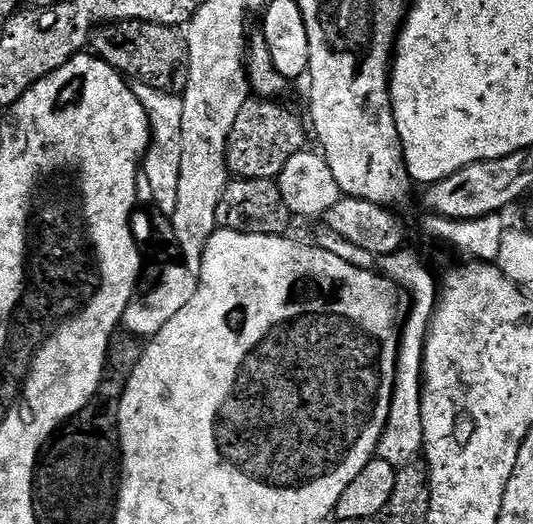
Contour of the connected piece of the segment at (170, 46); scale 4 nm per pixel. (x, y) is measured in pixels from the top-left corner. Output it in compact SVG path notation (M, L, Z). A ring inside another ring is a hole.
M127 19L97 28L90 45L100 59L133 84L141 83L169 93L180 93L187 85L189 47L187 38L177 28Z

